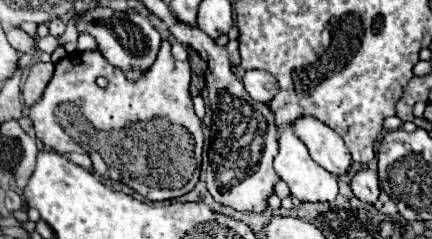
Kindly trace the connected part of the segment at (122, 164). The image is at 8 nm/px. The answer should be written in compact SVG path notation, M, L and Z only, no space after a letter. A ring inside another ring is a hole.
M168 42L160 44L156 62L152 68L148 68L148 72L144 72L144 76L140 76L140 80L128 80L120 68L104 60L100 50L74 52L56 62L54 76L48 82L42 98L30 108L30 120L34 122L38 140L42 140L46 148L52 148L60 154L88 152L92 158L92 170L102 178L108 176L112 180L120 180L142 194L146 200L172 200L188 194L196 186L198 166L202 162L202 122L194 114L188 88L190 64L174 60ZM98 76L108 80L104 88L96 84ZM96 142L100 156L106 160L96 160Z

